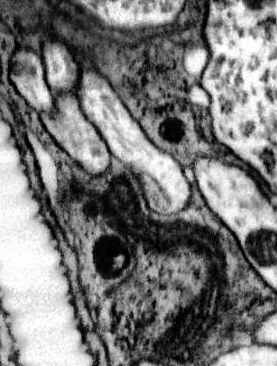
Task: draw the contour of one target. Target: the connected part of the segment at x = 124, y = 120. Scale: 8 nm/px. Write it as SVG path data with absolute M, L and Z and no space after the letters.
M84 69L80 73L78 101L86 119L98 129L98 133L106 141L112 157L116 157L140 181L148 209L160 215L174 215L174 213L184 211L192 197L192 185L188 183L182 171L182 165L174 159L174 155L162 151L146 137L138 121L128 113L126 105L114 93L110 83L102 75L98 75L94 69Z

